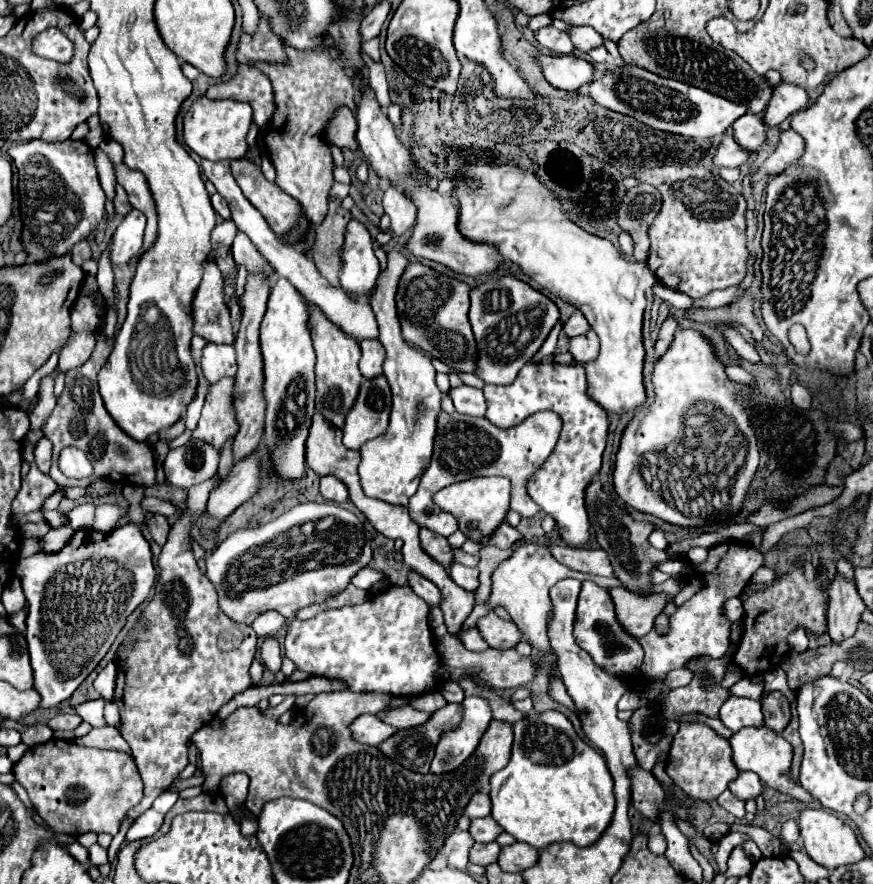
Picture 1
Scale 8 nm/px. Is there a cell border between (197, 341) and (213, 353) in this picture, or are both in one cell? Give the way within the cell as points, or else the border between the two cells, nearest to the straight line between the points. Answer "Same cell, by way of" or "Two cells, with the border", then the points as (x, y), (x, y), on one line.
Two cells, with the border (200, 370), (203, 349), (204, 347), (206, 347), (208, 342)

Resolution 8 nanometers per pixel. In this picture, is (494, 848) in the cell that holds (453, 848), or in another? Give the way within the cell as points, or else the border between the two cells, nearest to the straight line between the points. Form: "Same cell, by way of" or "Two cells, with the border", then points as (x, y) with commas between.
Two cells, with the border (471, 862), (469, 860), (469, 852), (470, 849), (477, 842)

